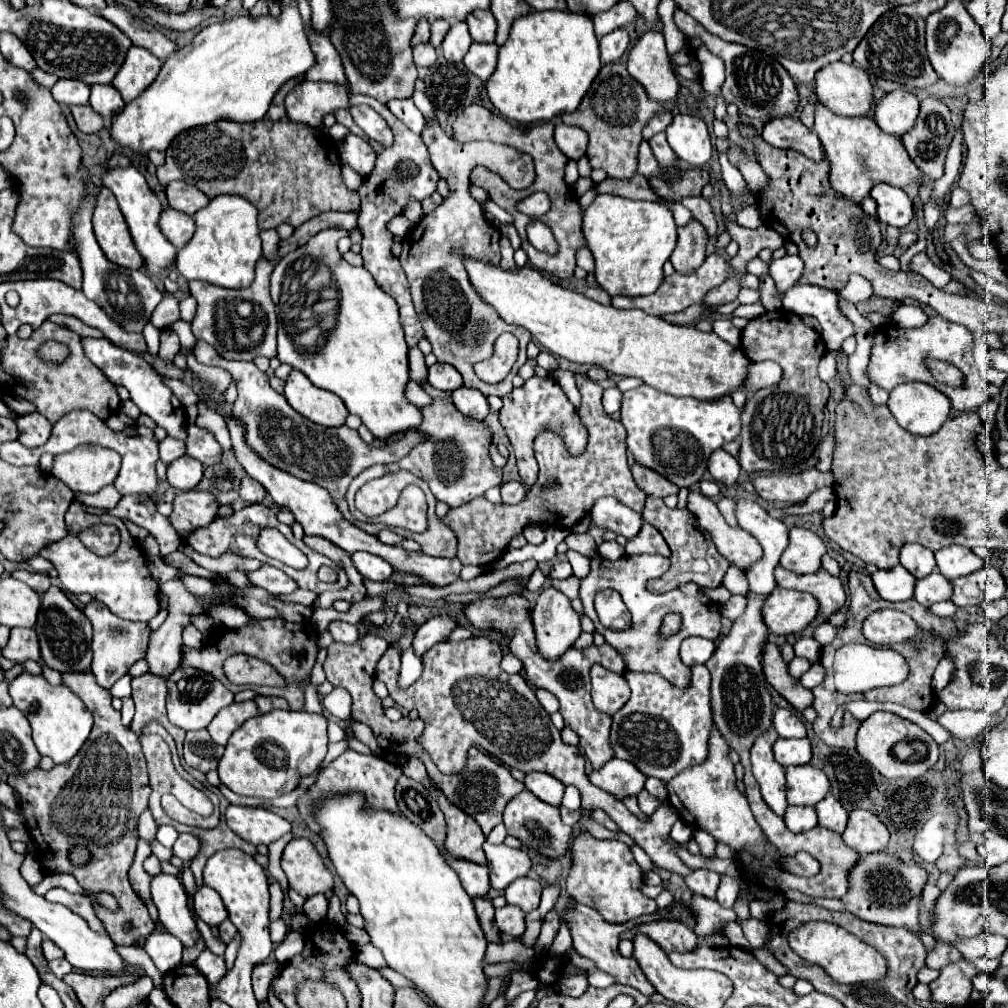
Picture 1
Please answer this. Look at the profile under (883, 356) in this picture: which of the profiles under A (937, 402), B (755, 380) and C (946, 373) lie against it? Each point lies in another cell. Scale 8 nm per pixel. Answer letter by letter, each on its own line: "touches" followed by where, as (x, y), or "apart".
A: touches (927, 384)
B: apart
C: touches (947, 362)

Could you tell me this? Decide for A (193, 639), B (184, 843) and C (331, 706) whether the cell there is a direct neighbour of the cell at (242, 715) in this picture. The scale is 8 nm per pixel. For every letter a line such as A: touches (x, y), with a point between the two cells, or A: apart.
A: apart
B: apart
C: apart

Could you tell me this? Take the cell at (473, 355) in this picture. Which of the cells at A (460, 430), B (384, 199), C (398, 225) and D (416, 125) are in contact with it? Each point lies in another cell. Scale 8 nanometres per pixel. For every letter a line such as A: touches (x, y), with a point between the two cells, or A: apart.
A: apart
B: touches (411, 297)
C: touches (408, 231)
D: touches (423, 127)

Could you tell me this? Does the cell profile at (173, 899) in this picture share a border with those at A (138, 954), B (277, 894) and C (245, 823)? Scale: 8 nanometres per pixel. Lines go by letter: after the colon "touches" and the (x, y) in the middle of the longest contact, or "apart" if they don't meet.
A: apart
B: apart
C: apart

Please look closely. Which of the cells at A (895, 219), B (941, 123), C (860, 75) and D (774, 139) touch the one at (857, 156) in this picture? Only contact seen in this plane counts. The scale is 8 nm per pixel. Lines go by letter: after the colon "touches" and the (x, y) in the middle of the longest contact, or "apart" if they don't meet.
A: touches (886, 184)
B: touches (911, 158)
C: touches (838, 114)
D: touches (820, 143)

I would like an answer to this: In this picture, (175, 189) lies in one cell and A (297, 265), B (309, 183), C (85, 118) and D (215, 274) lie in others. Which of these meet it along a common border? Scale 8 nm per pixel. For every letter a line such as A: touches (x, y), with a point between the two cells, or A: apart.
A: apart
B: touches (190, 185)
C: apart
D: touches (201, 208)

